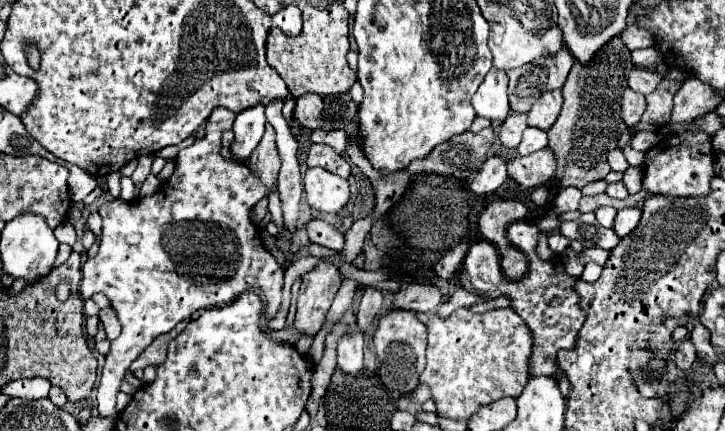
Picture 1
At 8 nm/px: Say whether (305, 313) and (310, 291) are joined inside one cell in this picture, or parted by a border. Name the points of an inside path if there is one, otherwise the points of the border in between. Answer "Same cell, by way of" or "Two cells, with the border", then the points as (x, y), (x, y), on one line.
Same cell, by way of (310, 302)

